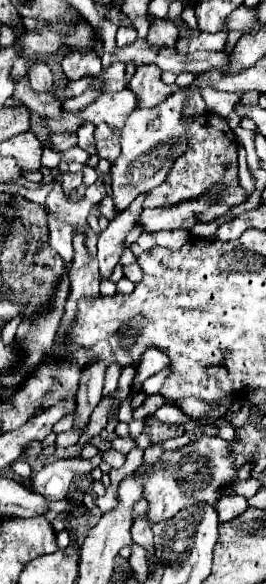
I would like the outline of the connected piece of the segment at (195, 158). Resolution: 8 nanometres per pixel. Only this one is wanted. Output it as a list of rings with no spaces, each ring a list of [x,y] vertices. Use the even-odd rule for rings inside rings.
[[[210,111],[190,117],[188,119],[188,131],[186,131],[186,143],[188,143],[186,153],[180,155],[174,161],[166,181],[162,185],[158,185],[154,191],[146,193],[146,199],[144,199],[142,207],[172,207],[172,205],[178,205],[178,203],[184,203],[184,201],[198,199],[204,193],[212,191],[216,185],[222,185],[220,199],[218,199],[220,203],[240,205],[242,201],[248,199],[246,191],[238,183],[236,135],[228,127],[224,117],[220,117],[216,113],[210,113]],[[226,143],[230,143],[230,147]]]

